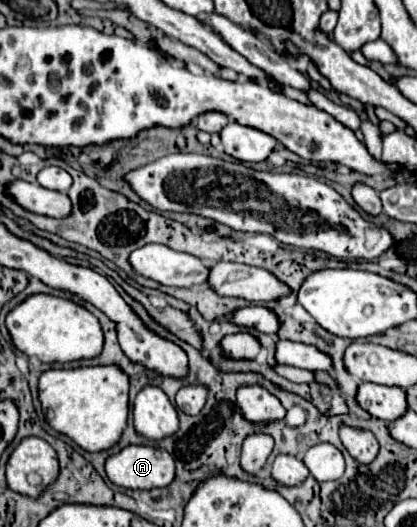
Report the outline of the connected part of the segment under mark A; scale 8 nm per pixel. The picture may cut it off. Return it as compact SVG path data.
M127 446L105 464L107 478L131 490L167 488L175 480L175 460L167 450L153 446Z

